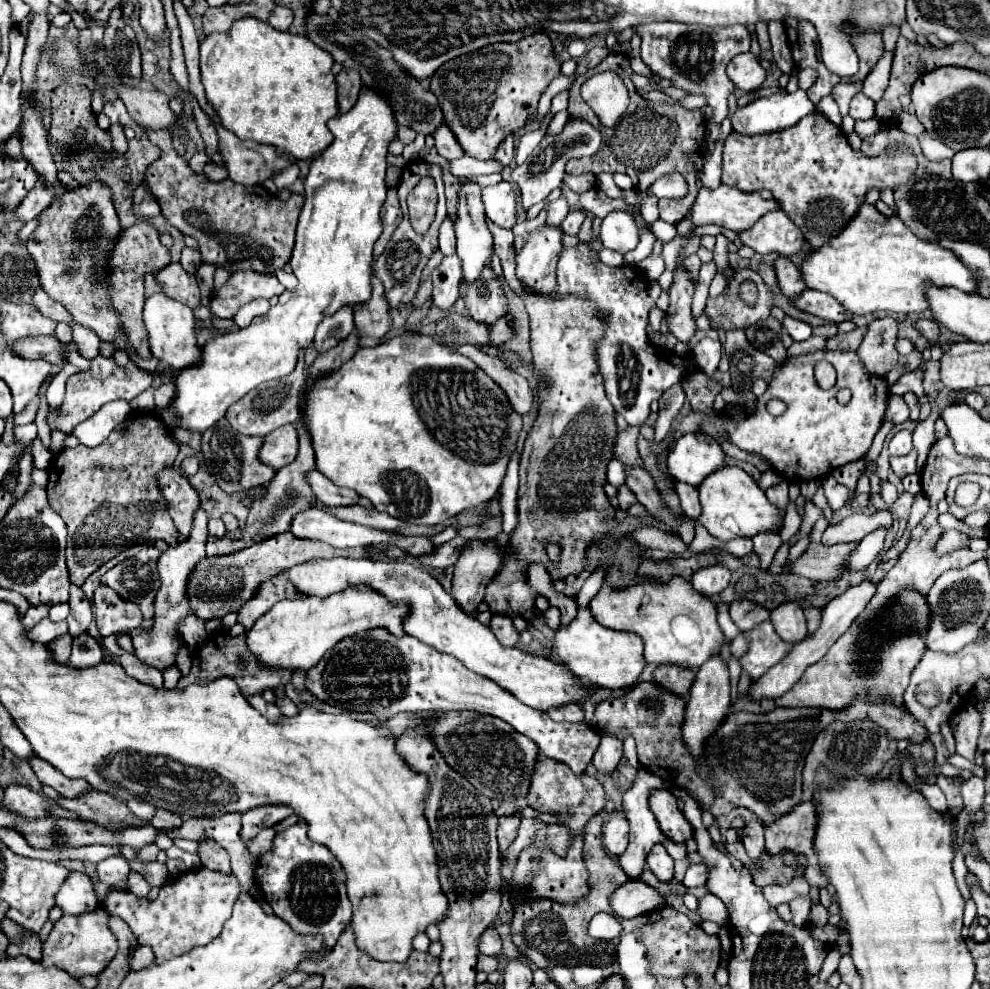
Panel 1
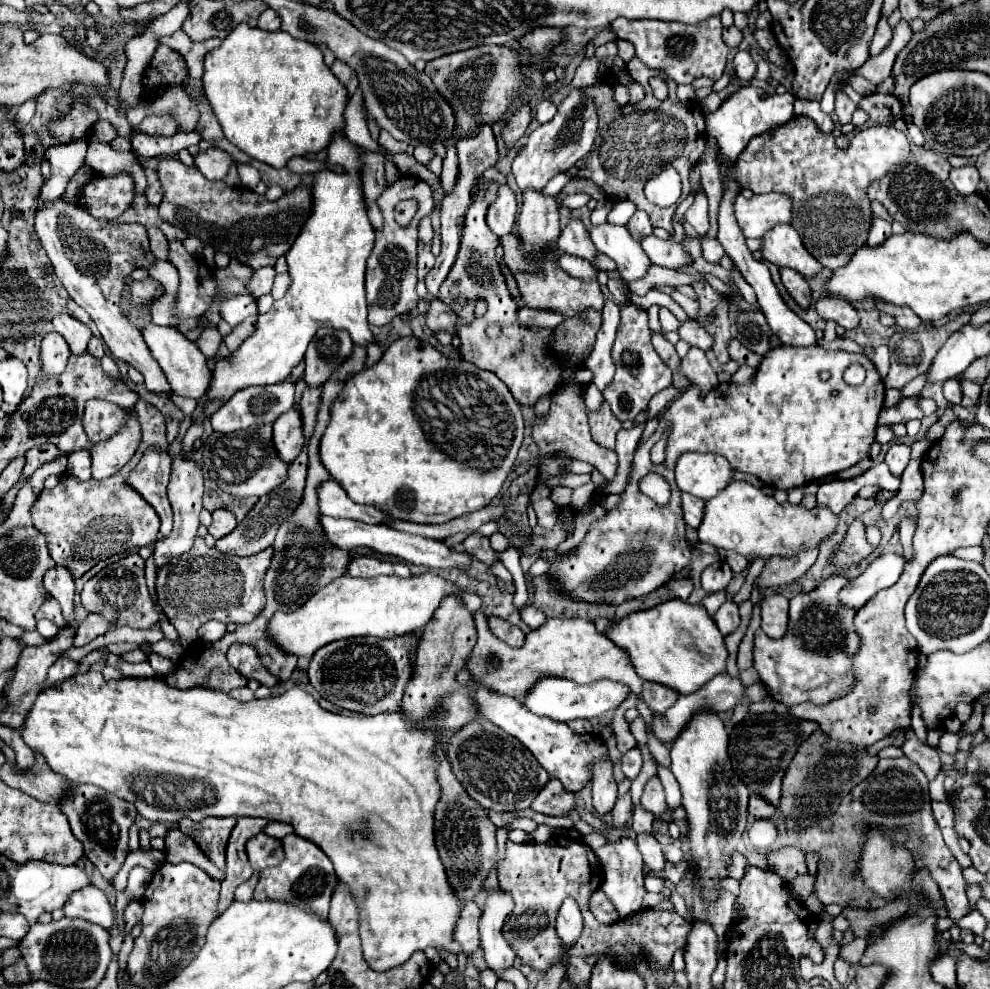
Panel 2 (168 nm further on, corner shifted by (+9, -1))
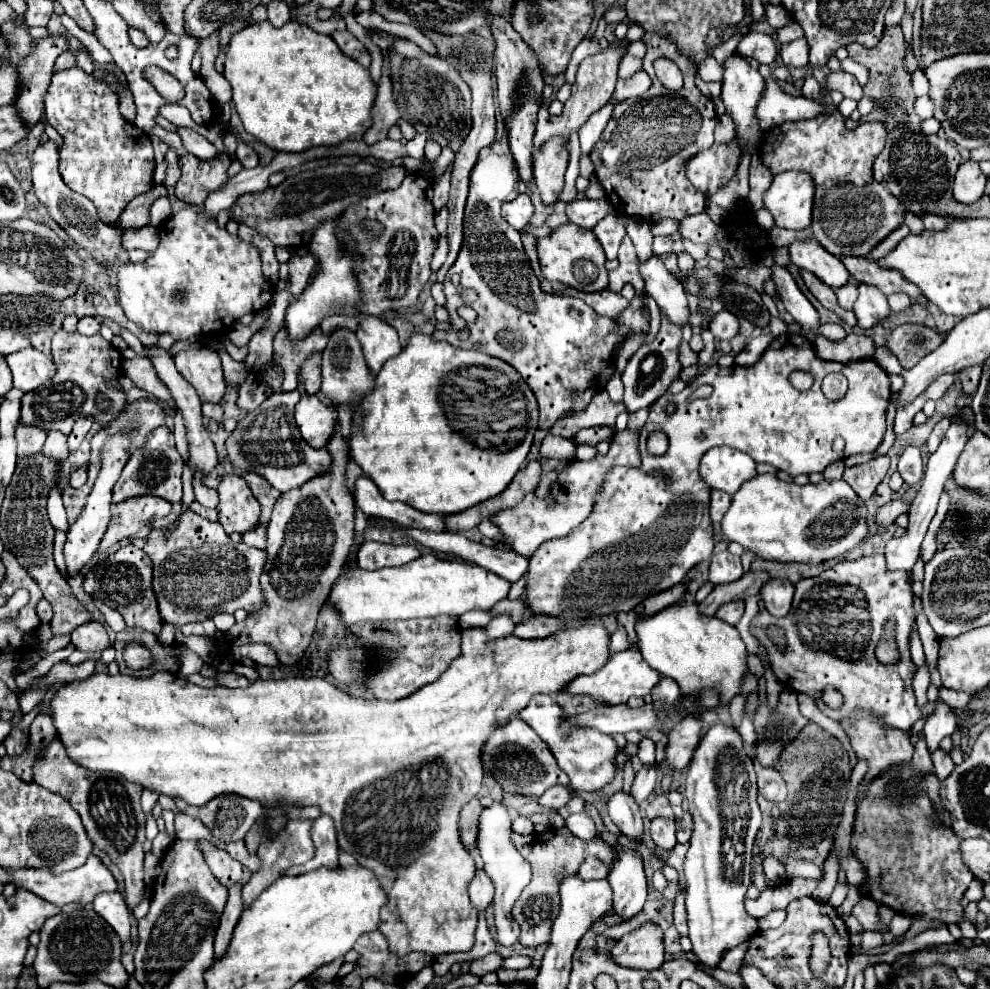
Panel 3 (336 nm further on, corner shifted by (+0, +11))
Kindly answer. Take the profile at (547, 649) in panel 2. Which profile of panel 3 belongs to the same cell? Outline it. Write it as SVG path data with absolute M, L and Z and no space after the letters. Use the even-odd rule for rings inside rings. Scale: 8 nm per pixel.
M579 624L579 626L565 626L557 634L541 640L523 640L517 636L507 636L501 640L489 640L485 636L483 628L467 628L461 630L463 642L461 642L461 654L455 658L445 674L433 684L423 686L409 698L397 700L397 702L385 702L377 698L355 698L349 696L347 692L339 690L331 682L323 678L287 678L287 680L257 680L249 684L247 688L223 688L223 686L213 686L213 688L201 688L195 686L187 680L183 680L177 674L171 672L155 672L149 678L133 678L133 676L111 676L111 674L93 674L87 680L71 682L57 690L53 696L49 710L53 716L53 724L57 728L59 738L63 740L63 746L73 758L83 768L89 770L105 770L105 772L117 772L125 776L129 782L141 784L145 788L155 790L157 794L165 794L171 798L183 798L185 802L193 806L203 806L215 796L221 794L239 794L245 798L253 798L259 802L265 802L267 806L279 806L287 804L293 806L297 802L303 802L305 806L317 806L321 808L323 814L331 816L337 828L337 842L341 850L353 854L357 862L369 870L375 872L377 880L381 882L383 890L389 896L387 906L381 910L381 922L379 922L379 932L385 934L389 942L389 950L405 956L411 950L425 952L429 956L443 956L443 954L453 954L453 952L469 952L475 944L475 928L477 928L477 910L469 900L467 886L469 880L475 876L475 860L465 850L457 826L457 818L461 812L461 806L473 798L483 780L483 764L481 764L481 750L485 746L485 738L493 734L497 726L503 726L511 716L519 714L529 700L535 694L555 694L561 692L561 686L565 682L571 682L577 678L577 674L593 674L599 668L605 666L609 660L609 634L601 624Z

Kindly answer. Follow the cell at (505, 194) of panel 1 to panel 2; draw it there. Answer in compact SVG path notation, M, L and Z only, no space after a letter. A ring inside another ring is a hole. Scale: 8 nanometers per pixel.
M506 184L498 186L498 196L488 206L486 222L488 222L488 228L498 236L512 232L512 226L516 222L516 196Z

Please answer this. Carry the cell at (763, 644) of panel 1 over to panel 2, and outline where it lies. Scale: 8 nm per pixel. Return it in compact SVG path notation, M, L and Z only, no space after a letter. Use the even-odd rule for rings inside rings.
M842 574L826 578L818 588L814 588L808 594L798 594L790 600L790 626L784 638L772 640L762 630L756 632L754 638L754 660L752 668L760 674L762 682L768 684L770 692L778 696L778 702L792 706L800 702L814 702L814 704L826 704L838 696L844 696L848 690L852 690L852 672L850 672L850 654L858 650L858 634L854 630L854 614L856 610L844 608L838 602L838 592L844 588L848 580Z

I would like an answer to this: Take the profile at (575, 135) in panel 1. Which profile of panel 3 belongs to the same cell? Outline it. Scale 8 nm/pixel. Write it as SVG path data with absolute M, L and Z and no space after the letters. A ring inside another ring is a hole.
M615 38L609 48L605 48L603 52L597 52L595 56L589 56L581 62L579 70L577 70L577 80L573 84L573 92L571 92L571 98L565 102L565 110L561 116L551 116L547 112L545 106L539 108L539 114L537 114L537 132L535 132L535 138L533 138L533 146L535 150L539 150L551 136L561 136L565 140L569 140L569 134L573 130L579 130L587 118L597 112L599 108L603 108L607 104L607 100L611 98L613 90L615 90L615 82L617 82L617 68L619 68L619 62L621 58L627 54L627 46L631 42L627 38L619 40ZM623 46L623 48L619 48Z

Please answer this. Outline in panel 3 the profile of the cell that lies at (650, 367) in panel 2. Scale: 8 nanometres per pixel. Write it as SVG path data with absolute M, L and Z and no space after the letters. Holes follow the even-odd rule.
M663 318L657 338L651 344L641 346L633 354L633 358L627 362L627 368L621 378L625 384L625 406L629 412L649 408L659 396L663 396L669 390L671 382L679 378L679 372L681 372L679 344L681 344L681 328L673 326L671 322Z

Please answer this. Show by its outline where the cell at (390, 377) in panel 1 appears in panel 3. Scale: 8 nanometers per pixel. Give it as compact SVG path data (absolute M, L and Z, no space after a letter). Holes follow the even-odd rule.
M413 334L407 348L385 362L375 376L375 390L365 398L365 418L355 416L351 430L351 456L363 468L381 494L387 500L407 502L409 506L429 514L457 514L479 502L485 502L501 494L525 462L533 434L537 430L537 400L529 384L507 362L451 346L449 342L437 342L433 336ZM461 368L483 368L483 380L471 380L469 392L463 396L463 406L443 398L445 378Z

